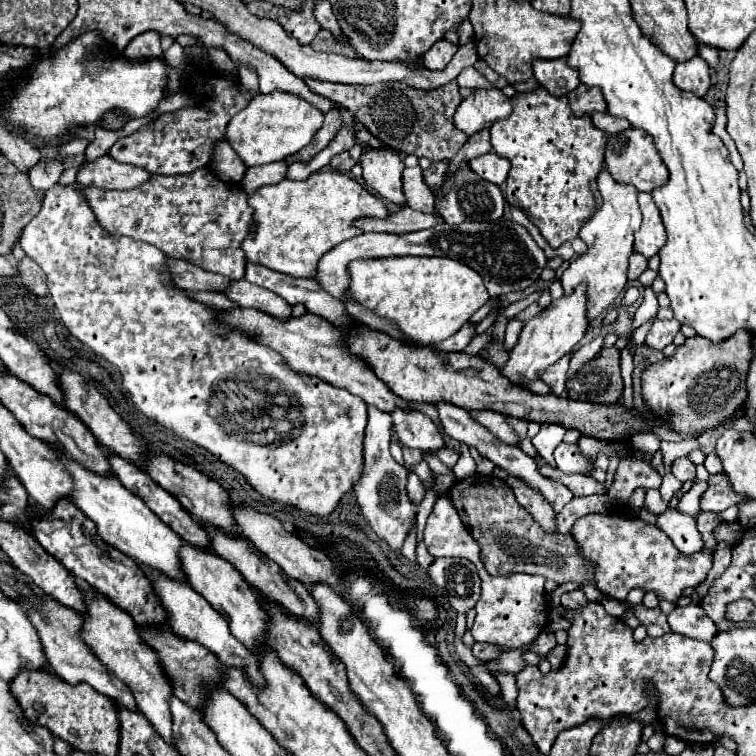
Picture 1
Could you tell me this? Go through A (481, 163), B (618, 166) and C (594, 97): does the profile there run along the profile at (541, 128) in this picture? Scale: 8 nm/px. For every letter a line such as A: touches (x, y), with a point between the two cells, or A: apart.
A: touches (505, 159)
B: touches (604, 151)
C: touches (572, 111)

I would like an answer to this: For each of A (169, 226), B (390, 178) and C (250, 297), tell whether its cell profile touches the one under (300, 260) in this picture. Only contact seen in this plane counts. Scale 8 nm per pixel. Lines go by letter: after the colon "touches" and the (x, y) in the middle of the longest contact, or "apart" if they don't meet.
A: touches (248, 231)
B: touches (378, 195)
C: apart

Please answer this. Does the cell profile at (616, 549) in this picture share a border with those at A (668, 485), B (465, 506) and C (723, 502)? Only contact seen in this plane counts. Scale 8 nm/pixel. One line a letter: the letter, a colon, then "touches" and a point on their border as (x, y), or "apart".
A: apart
B: touches (585, 557)
C: touches (710, 511)

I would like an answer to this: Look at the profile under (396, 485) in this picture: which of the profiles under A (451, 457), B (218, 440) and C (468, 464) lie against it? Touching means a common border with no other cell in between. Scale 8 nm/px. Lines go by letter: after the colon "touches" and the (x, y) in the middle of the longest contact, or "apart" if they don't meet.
A: apart
B: touches (362, 447)
C: apart

